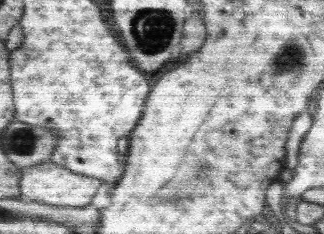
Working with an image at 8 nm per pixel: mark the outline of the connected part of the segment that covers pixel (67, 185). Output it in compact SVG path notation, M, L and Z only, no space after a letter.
M47 160L41 165L31 166L23 172L23 178L20 182L20 195L32 201L50 205L84 207L92 203L101 184L102 182L97 178L77 174L75 171L59 165L59 163Z

